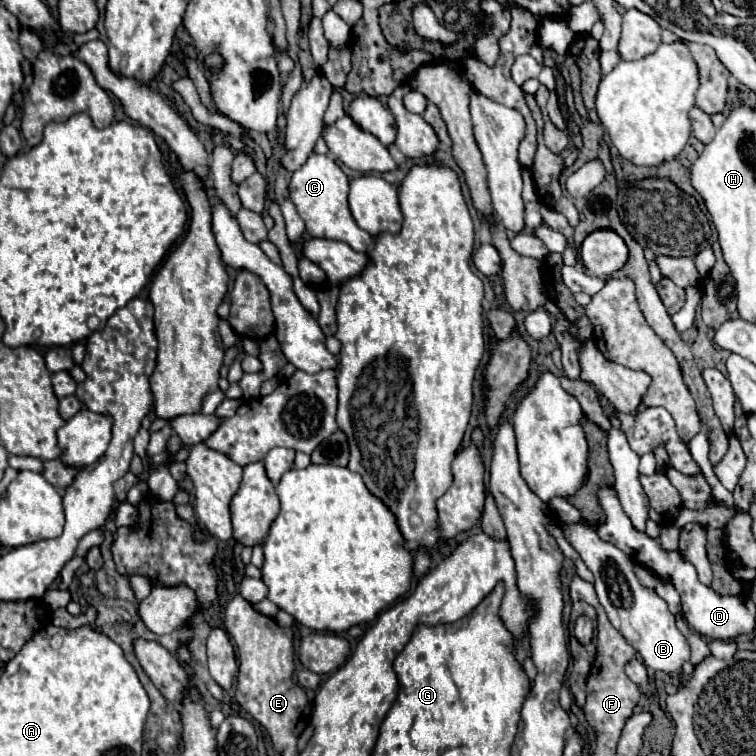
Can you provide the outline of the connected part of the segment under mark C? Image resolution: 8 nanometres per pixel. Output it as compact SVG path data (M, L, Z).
M312 152L308 160L302 164L302 168L296 170L290 180L290 198L296 204L296 210L300 218L304 220L306 232L310 236L342 240L352 250L366 252L372 236L366 230L358 228L358 224L354 222L350 208L348 208L348 190L350 190L348 176L340 170L336 160L328 154Z

